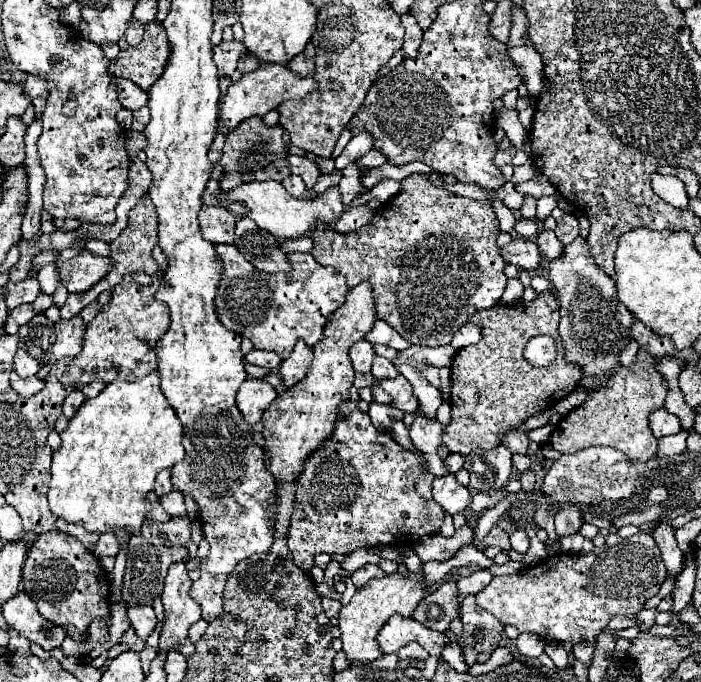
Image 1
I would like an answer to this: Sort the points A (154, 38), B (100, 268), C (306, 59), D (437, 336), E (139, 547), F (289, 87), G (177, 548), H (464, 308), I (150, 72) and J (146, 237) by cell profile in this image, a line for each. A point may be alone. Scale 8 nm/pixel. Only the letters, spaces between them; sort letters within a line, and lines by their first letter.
A I
B
C
D H
E G
F
J

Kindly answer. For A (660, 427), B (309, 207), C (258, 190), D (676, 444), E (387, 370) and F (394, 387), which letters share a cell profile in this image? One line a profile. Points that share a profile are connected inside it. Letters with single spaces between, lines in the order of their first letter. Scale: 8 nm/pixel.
A
B C
D
E
F

